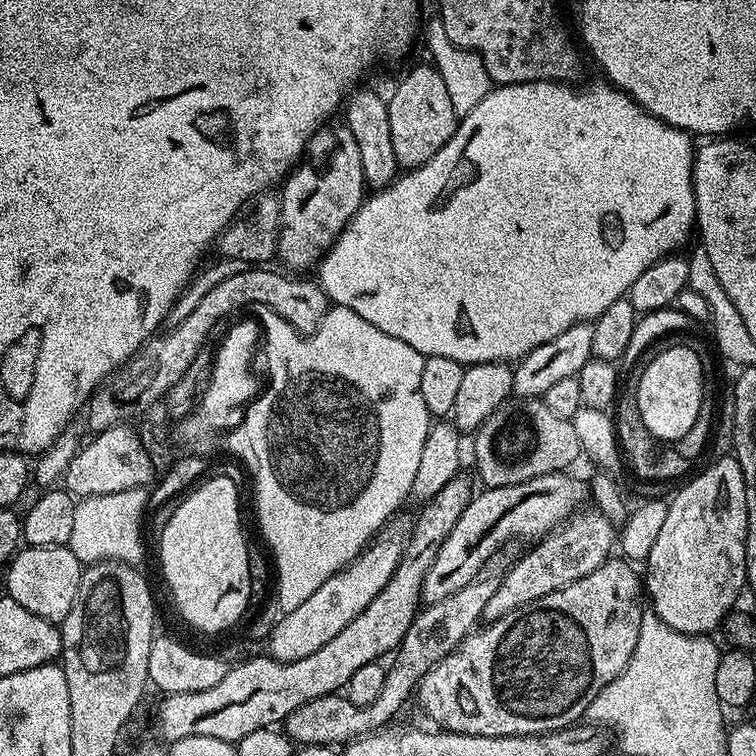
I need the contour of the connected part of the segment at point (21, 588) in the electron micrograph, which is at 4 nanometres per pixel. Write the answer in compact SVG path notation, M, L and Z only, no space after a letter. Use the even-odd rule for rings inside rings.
M24 546L6 565L8 588L6 595L14 598L18 606L26 606L30 614L46 618L51 624L63 625L70 606L78 594L82 565L72 549L67 546Z

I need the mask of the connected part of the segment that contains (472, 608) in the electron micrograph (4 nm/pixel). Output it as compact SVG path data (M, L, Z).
M505 571L478 576L474 581L464 586L460 591L455 591L439 602L423 605L416 613L410 630L403 636L402 642L395 649L391 657L391 664L385 669L385 680L381 693L370 706L354 706L347 695L333 694L314 698L302 706L298 706L283 721L282 728L289 740L300 746L309 744L322 744L325 746L344 746L349 741L365 736L373 730L379 730L389 725L391 720L405 704L406 700L415 693L422 677L429 672L433 665L442 657L446 657L459 647L461 641L467 639L475 629L474 624L481 619L486 601L498 590L502 584Z

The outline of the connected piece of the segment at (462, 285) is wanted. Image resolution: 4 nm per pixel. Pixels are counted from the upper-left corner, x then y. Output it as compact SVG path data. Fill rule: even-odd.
M539 80L538 82L501 84L493 87L492 91L486 94L486 98L482 98L482 102L478 102L478 106L474 106L474 110L470 110L462 117L457 123L456 133L450 138L450 142L446 142L446 146L442 146L442 150L438 150L438 154L434 154L434 158L430 158L430 162L426 162L421 168L408 170L397 175L396 179L387 188L373 191L365 199L364 205L356 211L352 221L344 227L344 233L332 244L332 247L328 249L328 255L318 265L318 273L320 272L318 283L321 290L328 296L329 301L337 308L354 310L354 314L366 318L366 322L370 322L370 326L378 326L378 330L390 334L390 338L398 338L402 342L414 346L414 350L421 352L424 357L454 358L454 362L467 366L470 364L485 364L486 362L519 362L524 357L529 356L538 346L550 342L550 338L558 338L558 334L562 334L562 330L570 330L570 326L575 324L594 322L609 306L614 306L614 302L625 299L630 286L634 286L634 282L638 282L642 270L654 266L654 262L658 262L666 256L673 255L687 242L688 235L691 232L693 235L696 222L696 199L694 198L694 186L692 185L694 143L692 144L693 137L689 133L682 131L681 128L675 128L666 122L662 122L657 116L650 115L645 108L640 107L621 88L616 88L607 82L599 83L588 84L585 88L572 88L576 86L568 82Z

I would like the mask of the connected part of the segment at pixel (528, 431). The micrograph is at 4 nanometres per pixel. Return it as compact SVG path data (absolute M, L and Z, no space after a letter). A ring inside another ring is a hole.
M540 398L505 403L494 410L494 414L486 418L486 422L482 422L482 426L474 433L474 439L476 441L472 444L472 452L476 455L476 472L480 475L484 488L518 486L522 482L530 482L530 478L538 478L551 472L564 472L571 469L568 467L582 456L578 435L575 434L571 420L557 418Z

